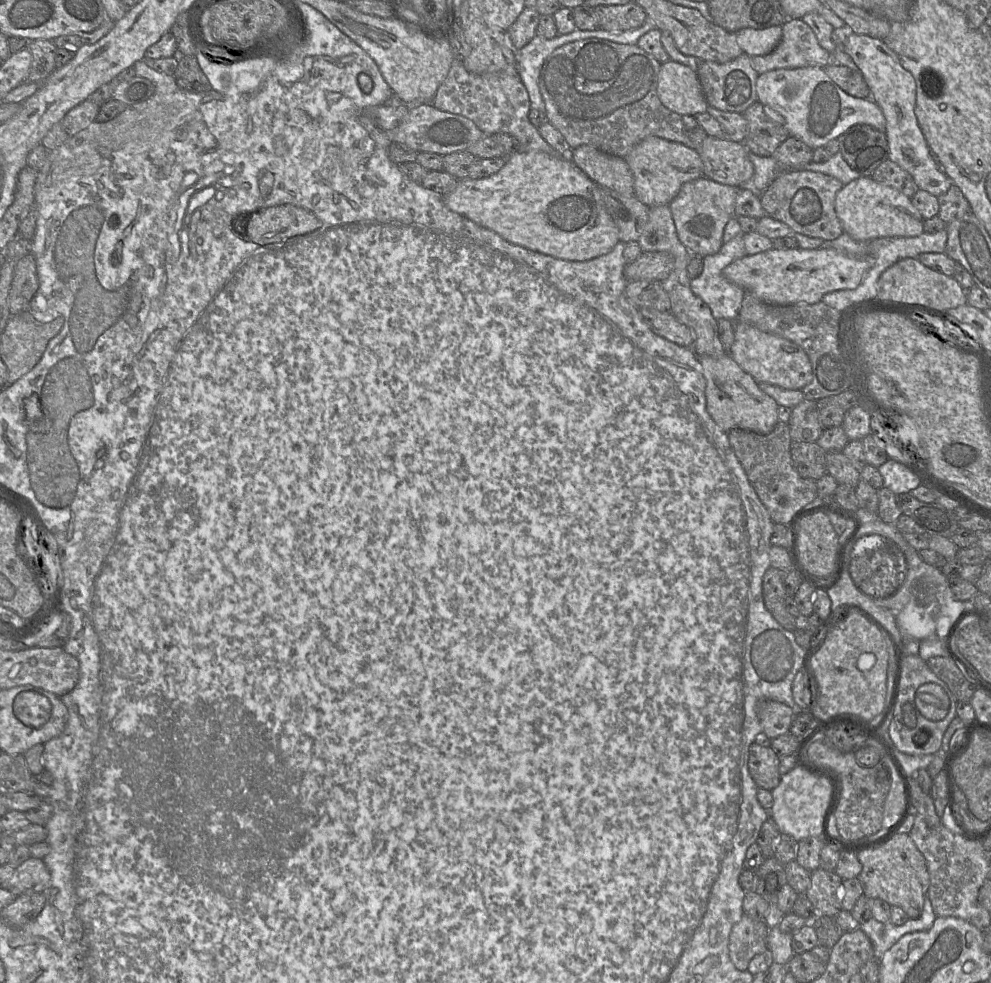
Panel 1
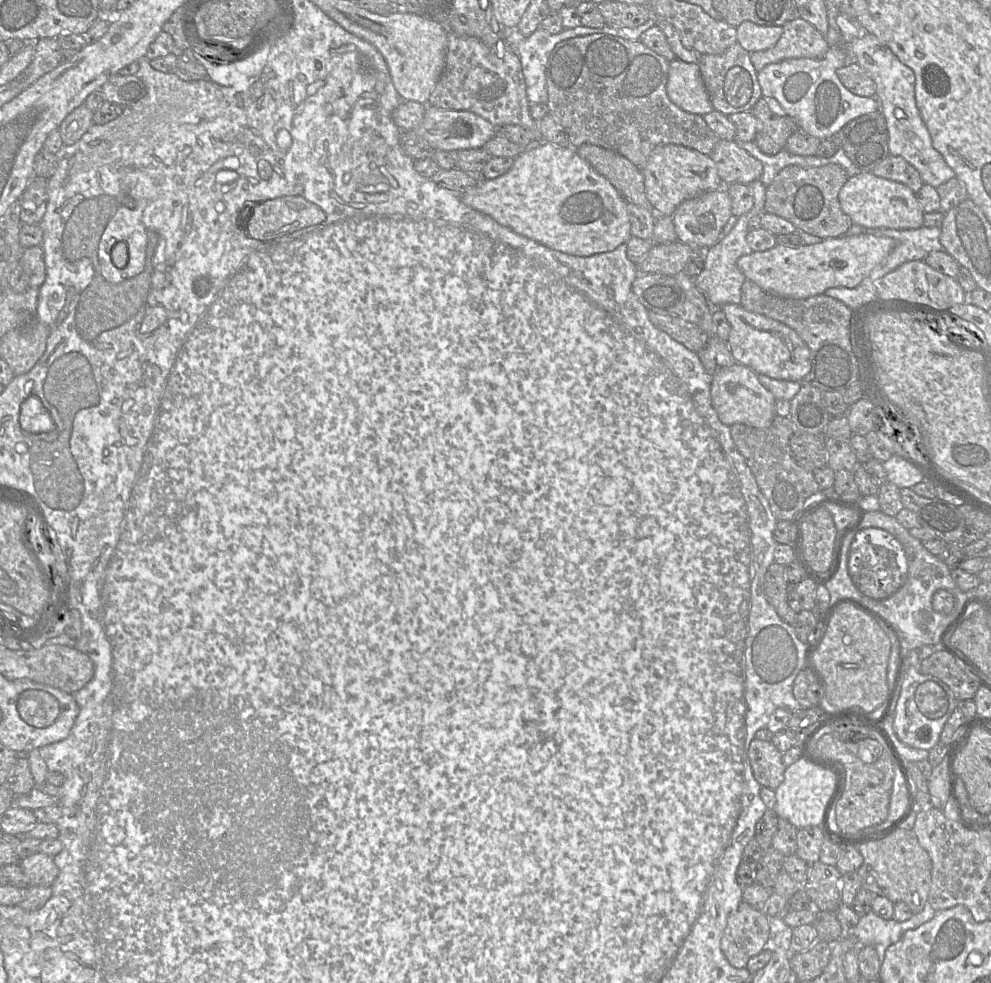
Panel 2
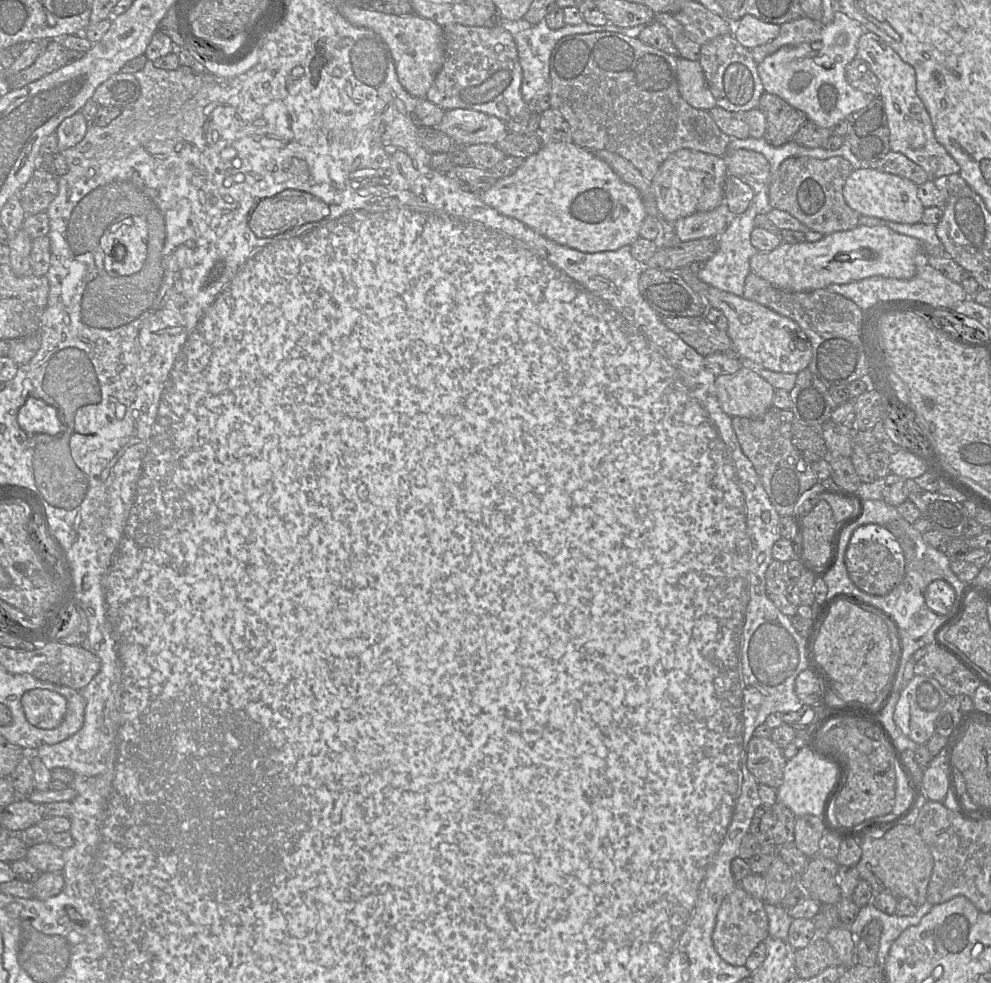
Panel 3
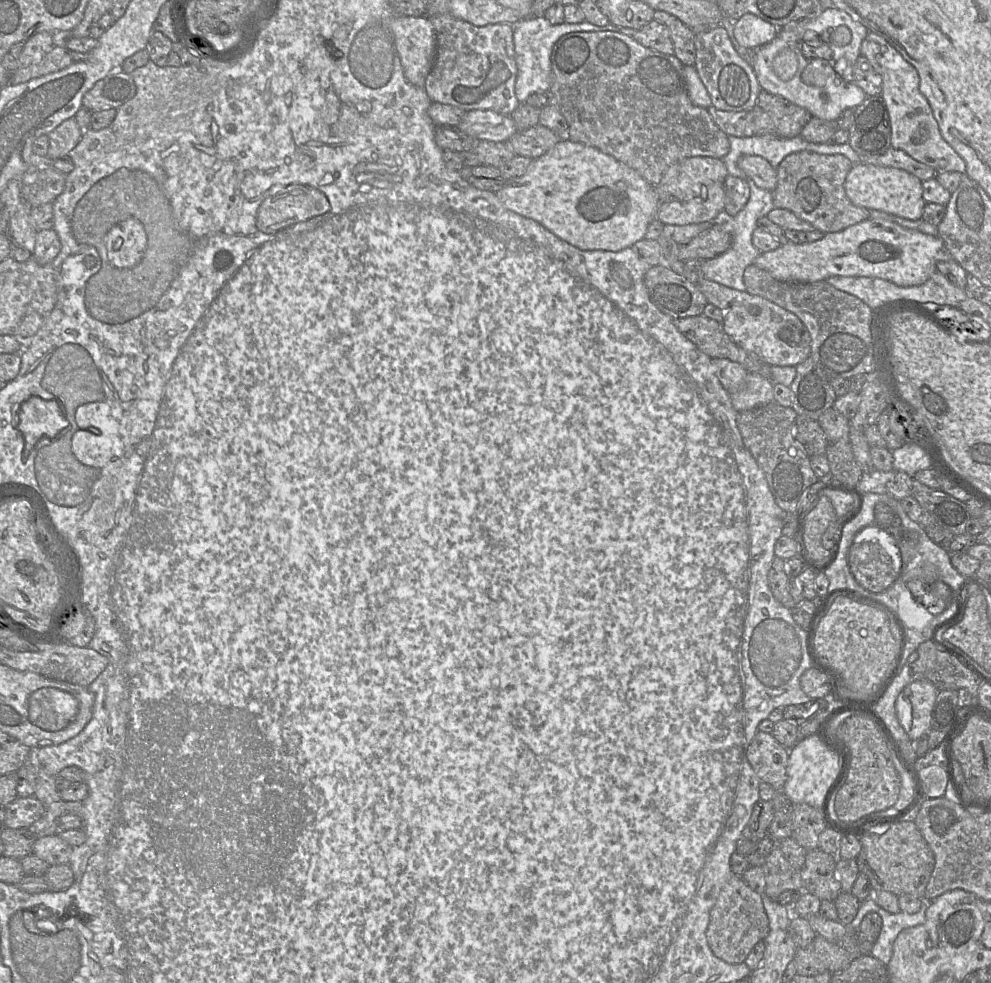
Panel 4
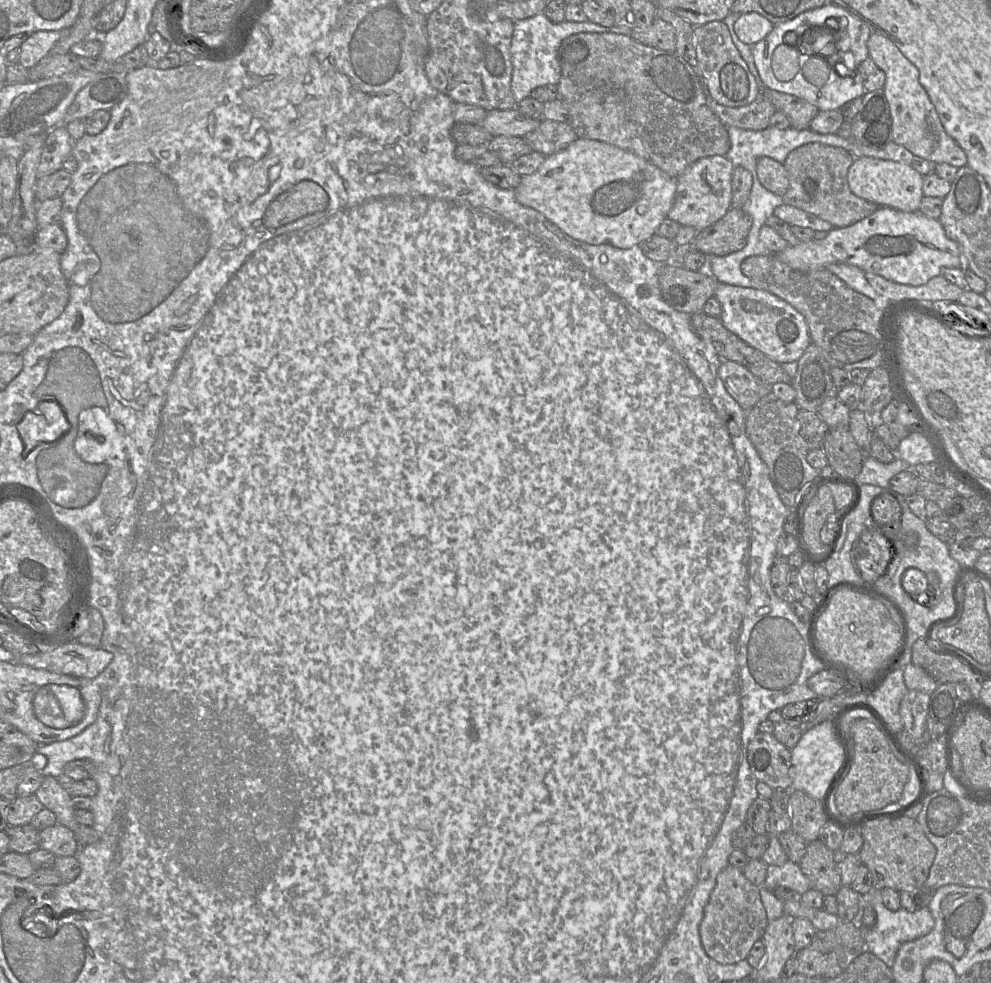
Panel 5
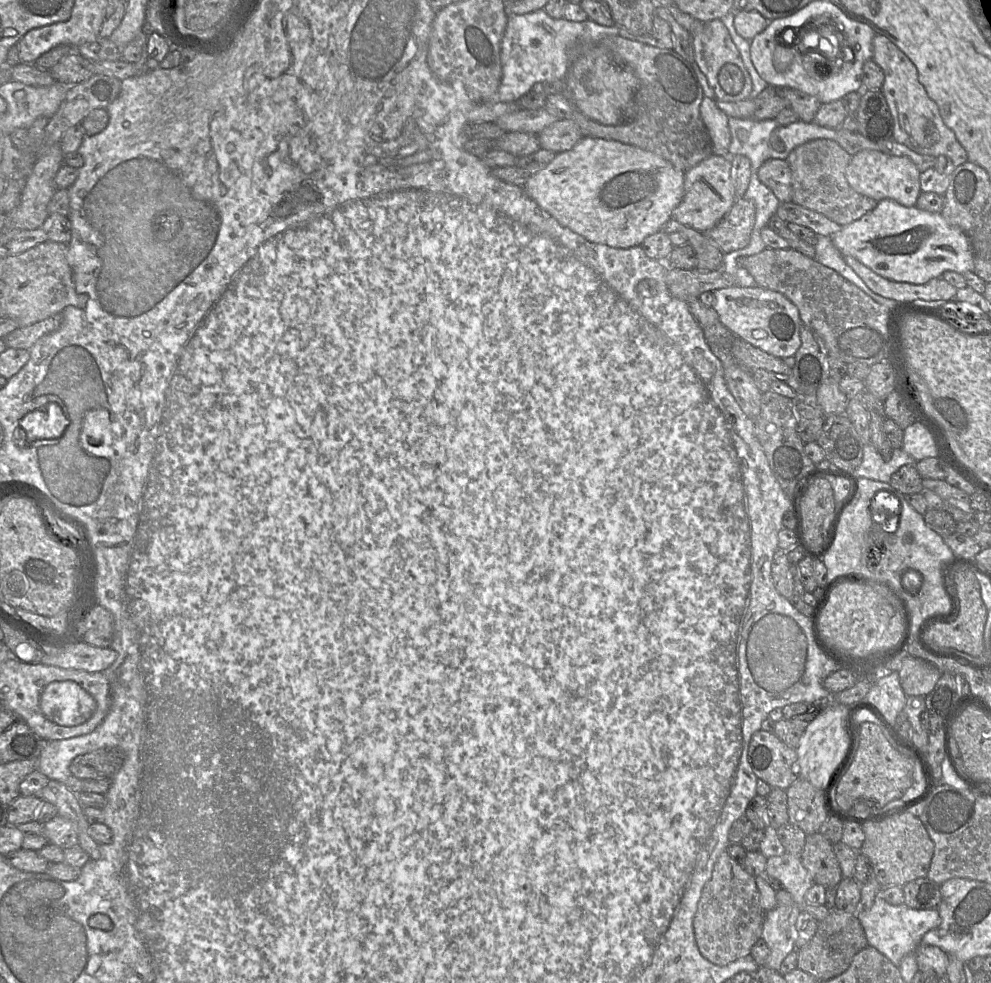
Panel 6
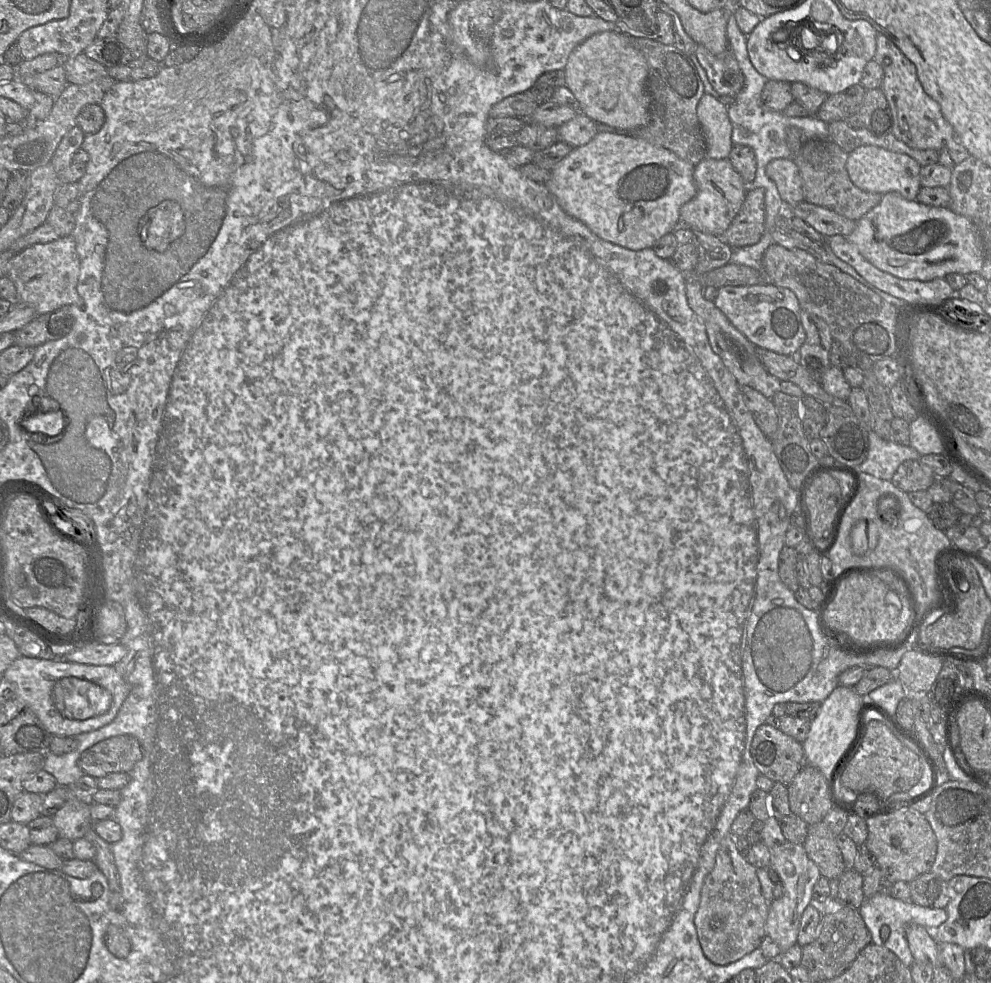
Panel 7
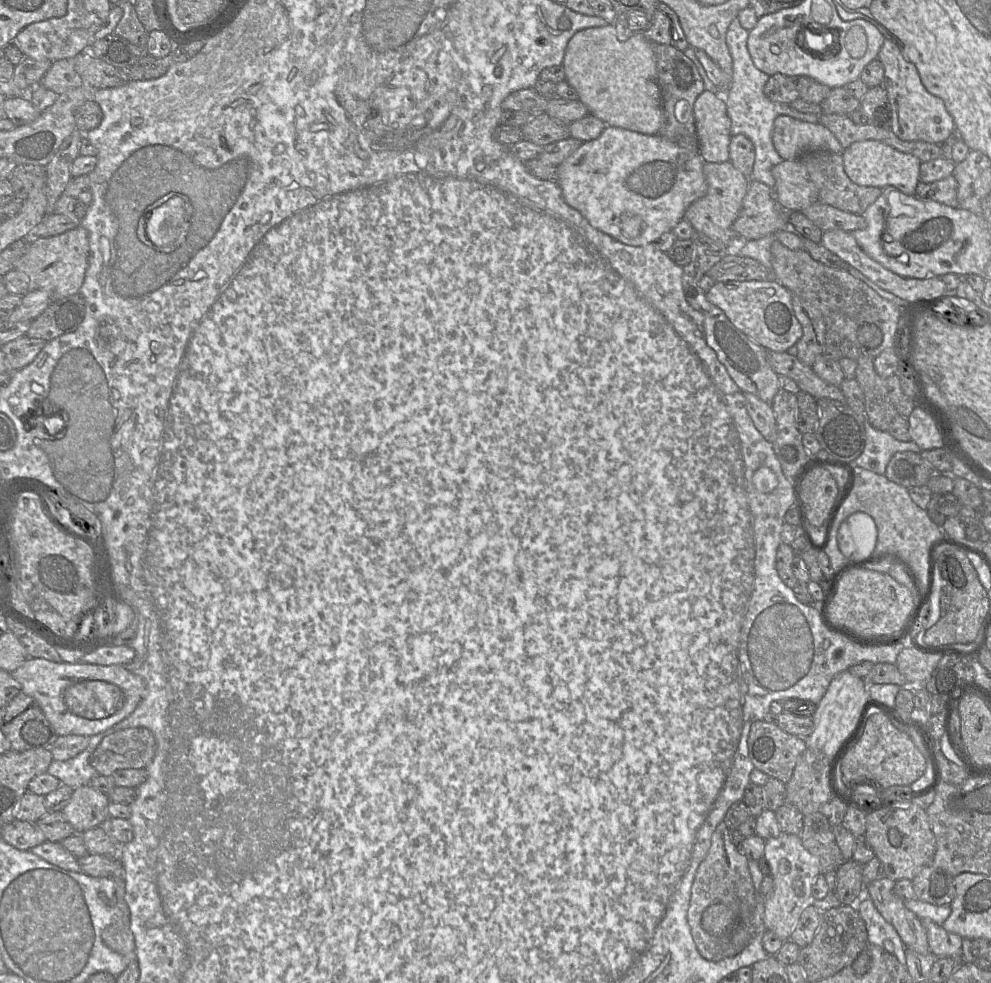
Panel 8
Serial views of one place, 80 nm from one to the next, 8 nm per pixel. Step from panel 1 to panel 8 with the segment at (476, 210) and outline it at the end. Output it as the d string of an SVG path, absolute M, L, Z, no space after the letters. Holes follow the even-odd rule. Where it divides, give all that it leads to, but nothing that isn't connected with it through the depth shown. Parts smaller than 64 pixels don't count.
M607 126L601 135L583 142L557 167L556 181L566 203L578 210L597 230L630 246L654 243L662 234L673 232L687 208L707 190L700 153L682 148L659 134L647 135Z

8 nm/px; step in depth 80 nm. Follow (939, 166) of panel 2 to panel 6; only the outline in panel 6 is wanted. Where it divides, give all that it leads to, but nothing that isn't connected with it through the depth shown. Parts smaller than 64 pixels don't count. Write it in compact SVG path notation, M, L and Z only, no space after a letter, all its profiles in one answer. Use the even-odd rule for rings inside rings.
M875 34L872 44L872 60L884 72L881 91L893 117L893 138L918 154L931 155L935 158L945 155L951 159L955 167L967 162L966 150L957 140L955 133L946 126L937 104L927 95L919 82L918 71L913 62L884 34Z

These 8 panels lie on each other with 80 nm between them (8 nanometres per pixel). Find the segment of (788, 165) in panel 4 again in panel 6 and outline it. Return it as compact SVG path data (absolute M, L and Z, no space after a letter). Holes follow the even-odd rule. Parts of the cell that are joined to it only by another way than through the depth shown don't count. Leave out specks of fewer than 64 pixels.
M815 139L795 147L786 159L792 172L791 202L823 214L840 226L873 210L878 201L856 192L846 180L850 160L851 155L834 140Z

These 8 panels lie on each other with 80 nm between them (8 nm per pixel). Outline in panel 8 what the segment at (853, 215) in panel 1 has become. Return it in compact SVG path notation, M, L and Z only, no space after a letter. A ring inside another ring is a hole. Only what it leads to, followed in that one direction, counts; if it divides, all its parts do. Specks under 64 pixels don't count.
M879 141L855 142L842 151L844 170L850 180L860 186L884 189L892 186L906 195L915 196L921 161L912 154L904 153Z

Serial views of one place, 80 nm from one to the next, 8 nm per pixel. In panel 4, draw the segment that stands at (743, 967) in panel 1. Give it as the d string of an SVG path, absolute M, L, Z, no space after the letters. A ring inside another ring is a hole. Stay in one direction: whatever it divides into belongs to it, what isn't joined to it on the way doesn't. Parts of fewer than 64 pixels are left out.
M732 875L710 912L706 931L710 950L714 956L728 964L740 964L745 962L752 948L763 941L769 932L769 920L761 895L752 890L741 876Z

